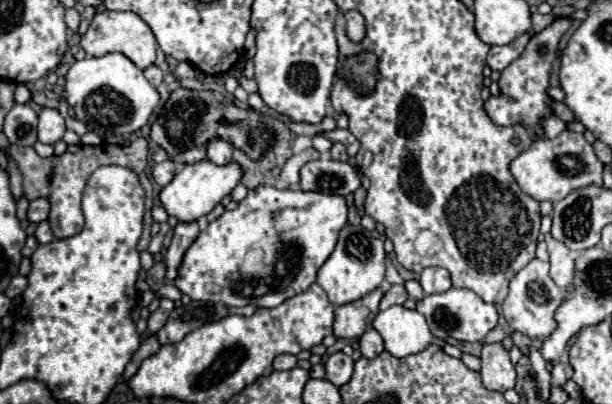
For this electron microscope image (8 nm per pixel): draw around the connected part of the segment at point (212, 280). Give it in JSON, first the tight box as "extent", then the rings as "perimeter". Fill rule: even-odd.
{"extent":[174,185,348,307],"perimeter":[[[258,185],[256,189],[248,191],[246,199],[242,199],[236,209],[226,211],[222,217],[218,217],[216,221],[212,221],[204,231],[200,231],[200,235],[196,237],[196,241],[190,245],[190,249],[184,255],[184,261],[180,265],[178,277],[174,279],[174,285],[190,295],[194,301],[212,301],[212,303],[224,303],[228,307],[246,307],[246,305],[254,305],[254,307],[276,307],[282,301],[286,301],[288,297],[302,293],[304,289],[308,289],[314,281],[316,281],[316,273],[318,269],[324,265],[324,261],[330,257],[330,253],[334,251],[334,245],[338,241],[338,233],[340,229],[348,223],[348,205],[346,199],[342,195],[324,195],[324,193],[316,193],[316,191],[292,191],[292,189],[276,189],[270,185]]]}

